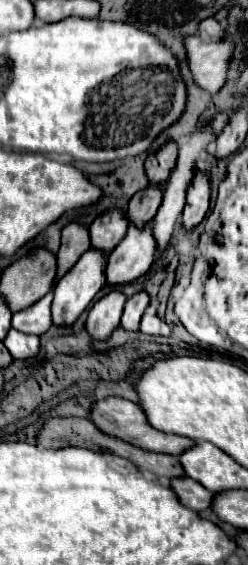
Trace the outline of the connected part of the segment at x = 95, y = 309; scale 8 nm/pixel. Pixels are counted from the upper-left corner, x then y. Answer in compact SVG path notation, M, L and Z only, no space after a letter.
M110 292L92 306L86 320L86 330L92 340L108 340L112 336L112 332L120 324L124 302L126 302L124 294Z

